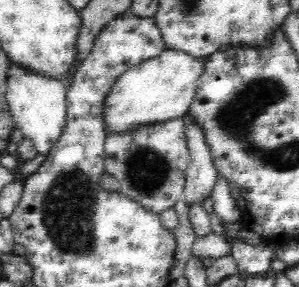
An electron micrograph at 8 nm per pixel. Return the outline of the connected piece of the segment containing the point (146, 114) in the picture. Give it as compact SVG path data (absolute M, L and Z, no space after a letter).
M168 48L155 58L124 71L111 90L104 95L102 120L107 137L113 133L128 133L130 129L140 128L141 125L182 118L194 101L196 87L203 71L203 58Z

